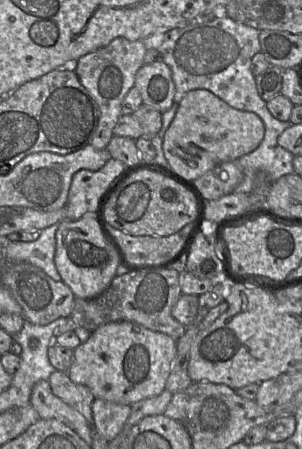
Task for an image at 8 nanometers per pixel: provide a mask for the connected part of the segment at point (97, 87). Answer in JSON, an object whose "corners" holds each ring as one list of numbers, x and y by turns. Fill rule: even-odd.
{"corners":[[118,37,108,45,80,57,75,63,75,73,79,81,92,95,99,108,98,126,91,141,94,148,106,150,113,137,113,129,122,115,122,101,135,86,136,73,144,65,146,51,146,45,142,40,129,41]]}

